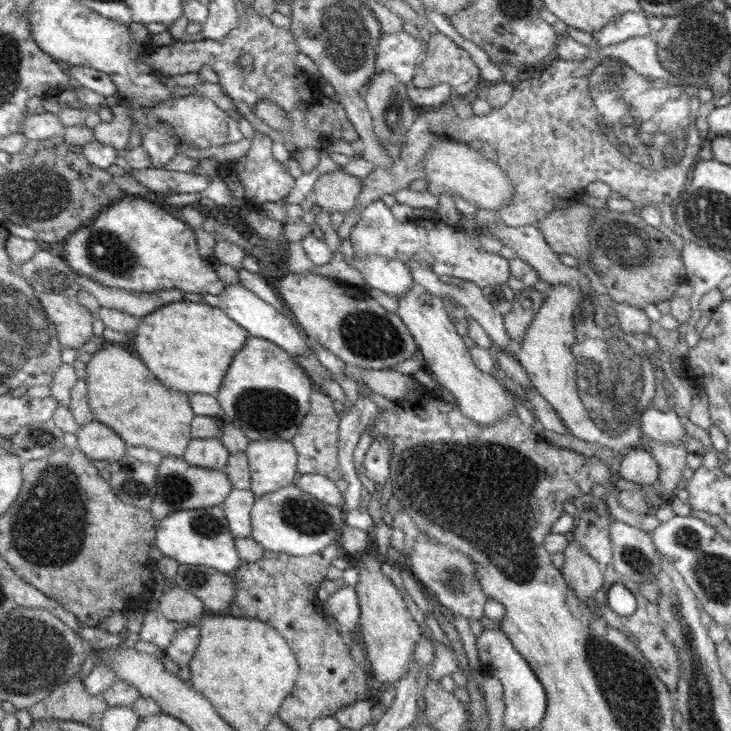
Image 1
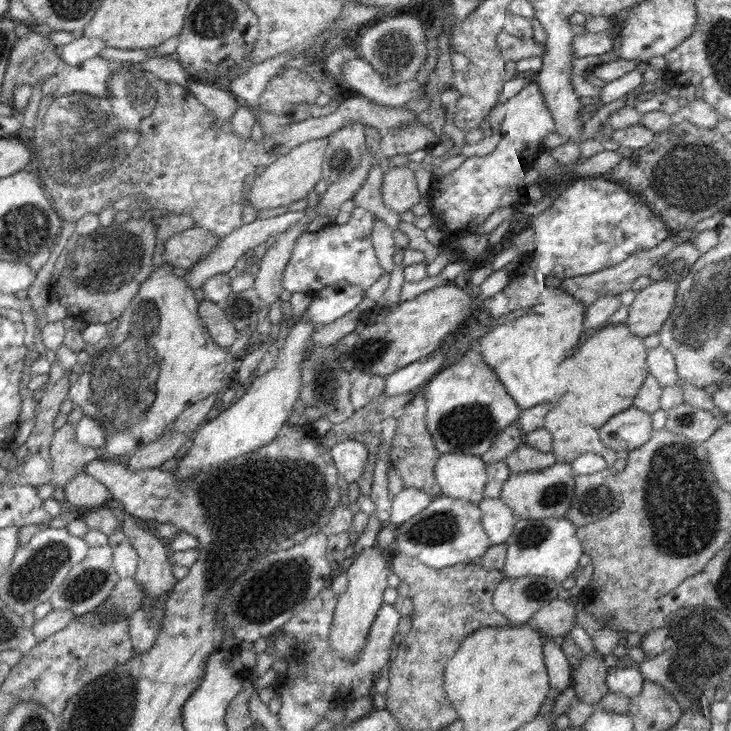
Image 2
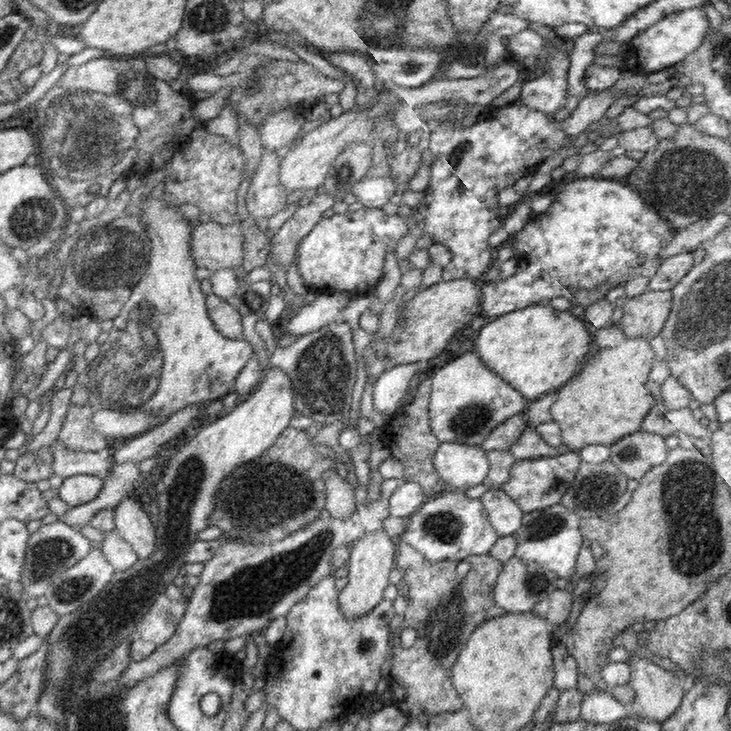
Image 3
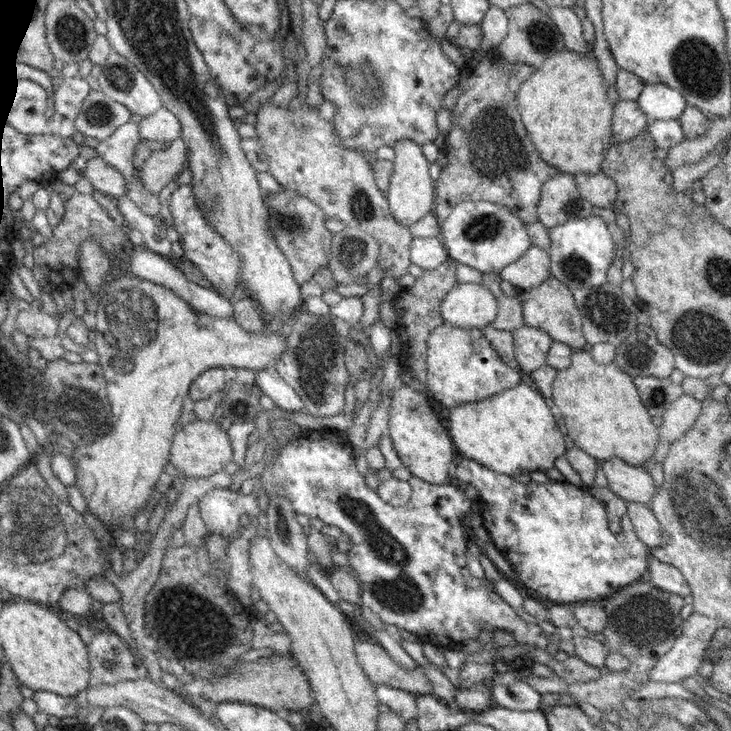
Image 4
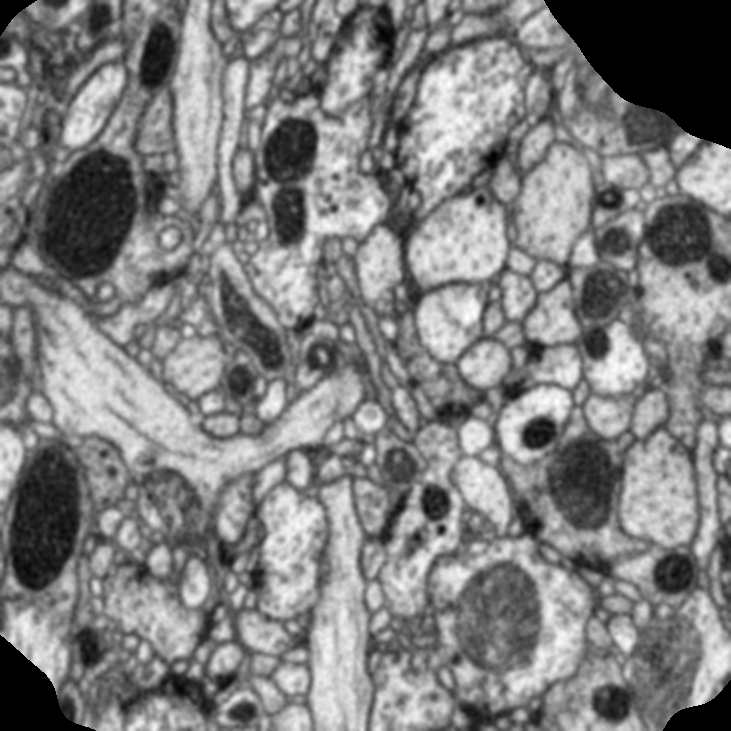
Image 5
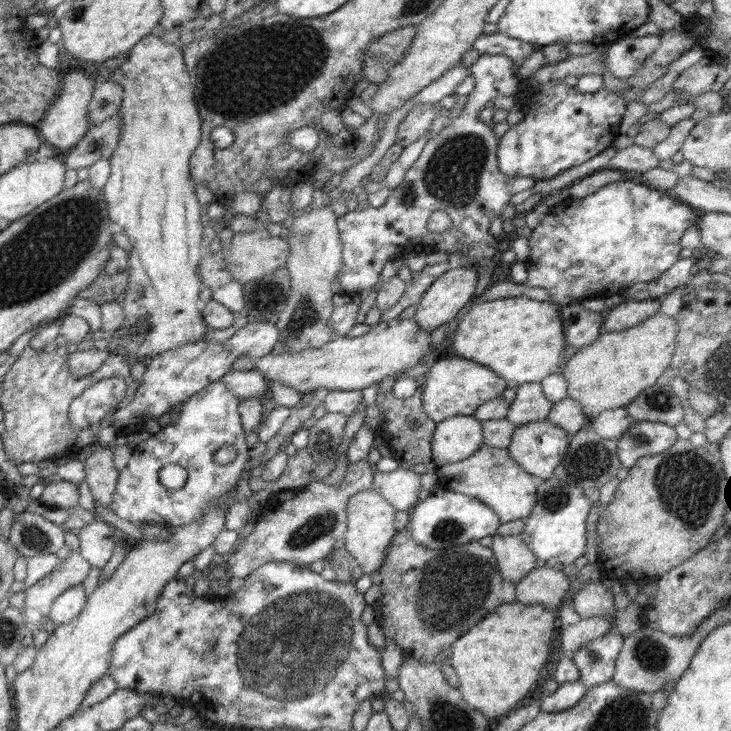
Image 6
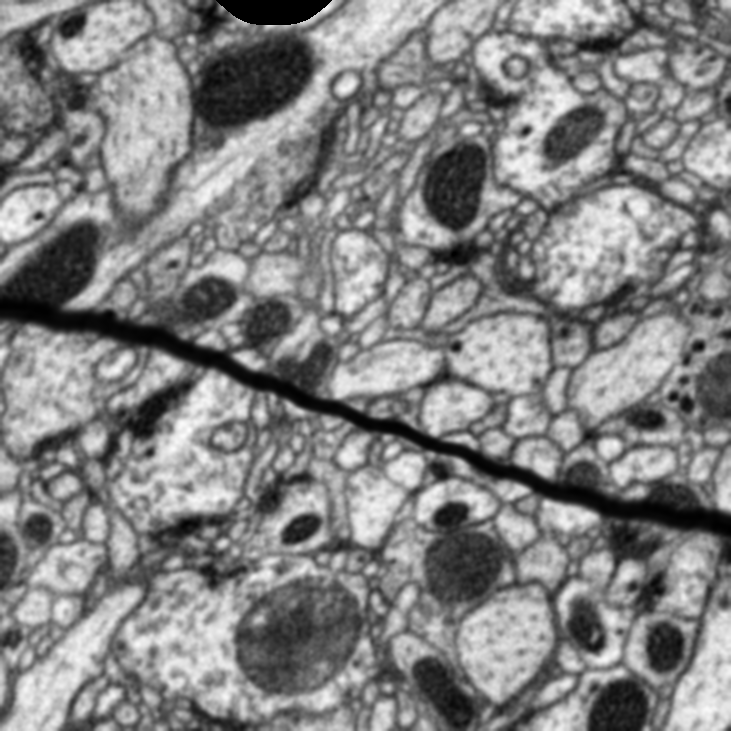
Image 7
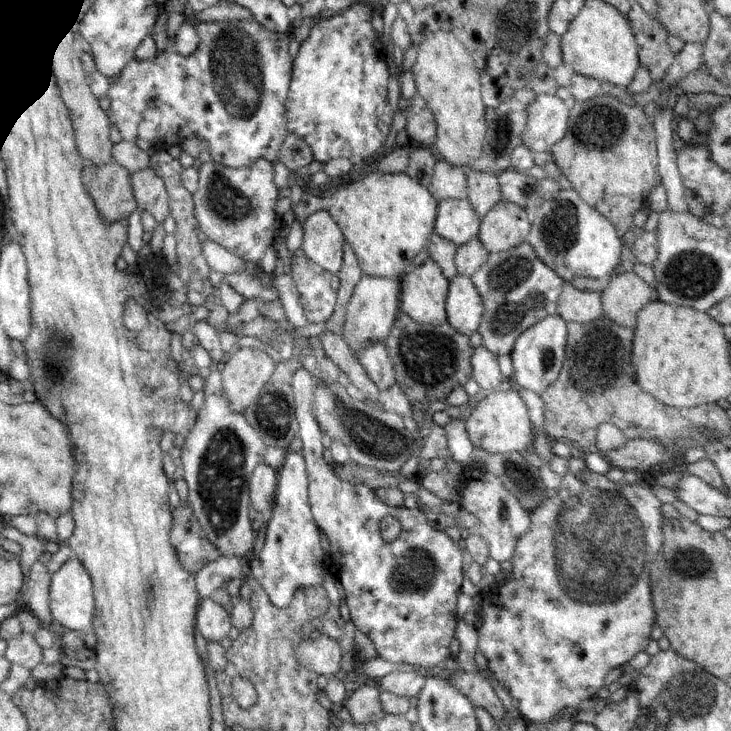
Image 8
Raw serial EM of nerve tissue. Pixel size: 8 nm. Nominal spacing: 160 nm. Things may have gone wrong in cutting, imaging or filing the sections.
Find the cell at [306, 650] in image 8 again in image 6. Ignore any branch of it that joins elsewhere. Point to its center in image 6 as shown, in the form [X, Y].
[99, 473]

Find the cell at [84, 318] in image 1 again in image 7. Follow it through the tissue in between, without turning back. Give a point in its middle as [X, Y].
[611, 331]

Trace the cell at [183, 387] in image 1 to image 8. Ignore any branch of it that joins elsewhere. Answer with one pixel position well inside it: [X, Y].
[386, 220]

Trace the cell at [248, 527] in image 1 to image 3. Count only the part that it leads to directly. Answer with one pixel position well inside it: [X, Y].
[506, 515]

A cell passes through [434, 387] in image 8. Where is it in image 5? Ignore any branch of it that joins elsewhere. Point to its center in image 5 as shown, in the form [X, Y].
[448, 392]

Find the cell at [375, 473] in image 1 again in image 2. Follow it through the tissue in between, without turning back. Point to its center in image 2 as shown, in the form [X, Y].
[350, 457]

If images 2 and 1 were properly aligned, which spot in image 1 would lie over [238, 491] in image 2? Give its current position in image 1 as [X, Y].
[496, 477]

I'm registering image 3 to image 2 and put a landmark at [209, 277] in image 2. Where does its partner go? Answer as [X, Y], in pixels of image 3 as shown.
[212, 271]

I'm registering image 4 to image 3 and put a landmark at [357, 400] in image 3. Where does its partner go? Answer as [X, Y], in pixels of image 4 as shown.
[356, 336]

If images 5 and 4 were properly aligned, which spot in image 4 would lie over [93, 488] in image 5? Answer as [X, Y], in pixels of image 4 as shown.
[66, 384]

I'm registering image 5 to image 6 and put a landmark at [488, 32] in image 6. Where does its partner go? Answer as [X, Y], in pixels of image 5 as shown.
[233, 36]

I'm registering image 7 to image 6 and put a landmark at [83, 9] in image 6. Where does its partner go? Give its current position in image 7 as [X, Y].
[81, 17]

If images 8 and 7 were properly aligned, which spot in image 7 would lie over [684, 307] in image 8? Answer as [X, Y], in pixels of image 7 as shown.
[551, 618]

